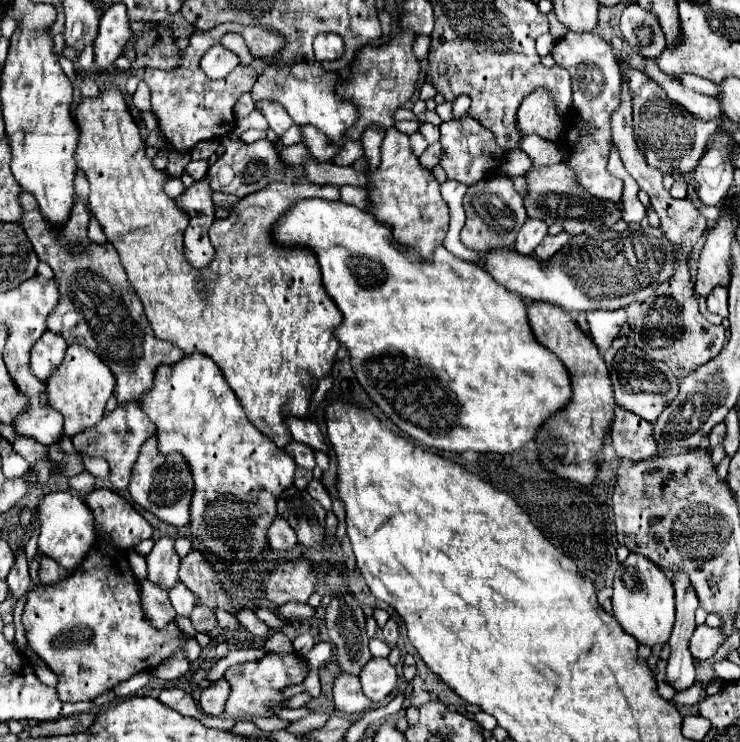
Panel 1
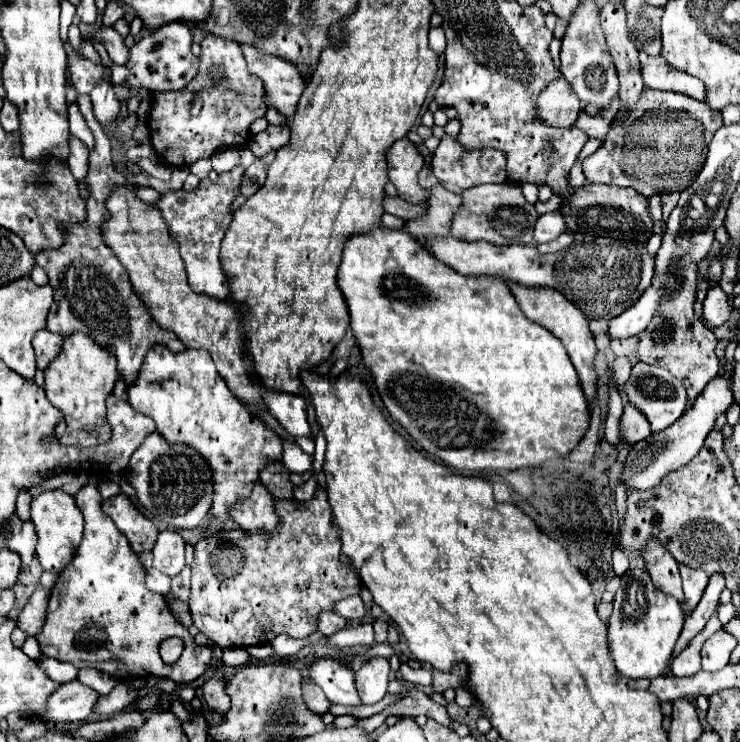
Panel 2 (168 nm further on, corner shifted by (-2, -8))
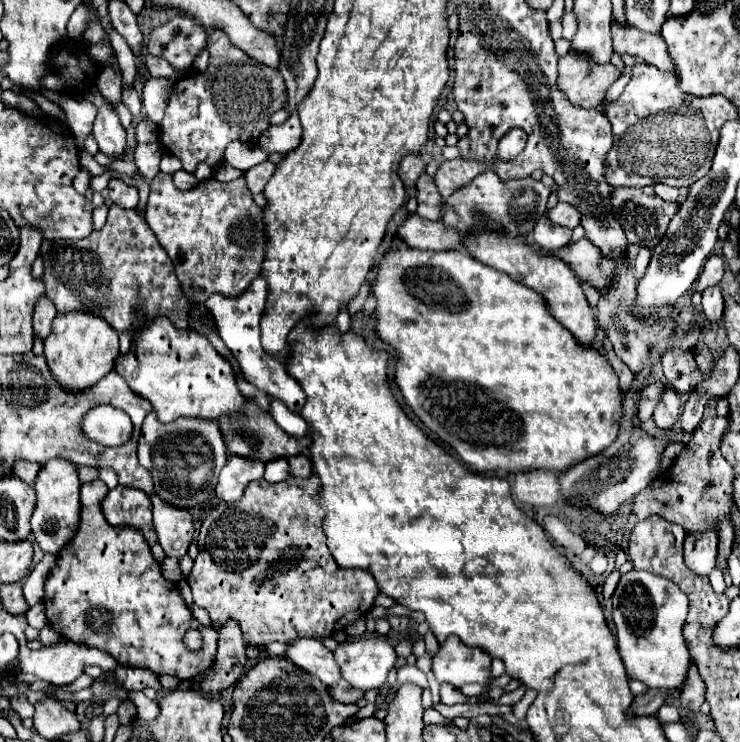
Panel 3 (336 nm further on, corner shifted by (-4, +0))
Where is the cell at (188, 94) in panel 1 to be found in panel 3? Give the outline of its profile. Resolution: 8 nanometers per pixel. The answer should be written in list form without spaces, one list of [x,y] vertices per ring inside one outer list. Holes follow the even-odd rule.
[[[214,30],[214,34],[208,36],[208,54],[210,66],[206,72],[194,72],[190,74],[190,78],[182,78],[174,84],[164,120],[160,124],[160,140],[164,148],[182,162],[182,168],[186,172],[194,172],[200,162],[208,164],[210,168],[218,166],[224,160],[226,146],[234,140],[258,142],[262,132],[270,128],[270,116],[286,104],[286,86],[280,72],[260,64],[258,60],[252,60],[246,52],[242,52],[228,40],[226,32]]]

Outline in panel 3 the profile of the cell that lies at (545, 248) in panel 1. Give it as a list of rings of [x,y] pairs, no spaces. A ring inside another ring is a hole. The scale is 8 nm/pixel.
[[[542,216],[532,230],[532,242],[544,252],[554,252],[554,250],[564,248],[570,242],[570,236],[572,236],[570,228],[558,226],[550,222],[546,216]]]

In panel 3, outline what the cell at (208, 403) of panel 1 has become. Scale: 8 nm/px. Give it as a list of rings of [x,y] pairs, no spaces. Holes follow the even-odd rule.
[[[156,316],[148,326],[144,326],[132,340],[130,352],[120,354],[114,362],[114,370],[128,382],[132,392],[146,398],[158,414],[160,422],[172,422],[180,416],[196,416],[196,418],[212,418],[218,420],[220,414],[232,414],[242,410],[244,396],[236,386],[236,376],[226,358],[222,358],[206,336],[198,334],[192,328],[176,328],[166,316]]]

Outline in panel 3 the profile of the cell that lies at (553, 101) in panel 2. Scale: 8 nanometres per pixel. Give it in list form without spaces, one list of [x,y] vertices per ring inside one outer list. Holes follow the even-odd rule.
[[[568,52],[558,62],[558,84],[568,100],[576,106],[596,108],[604,102],[606,90],[620,78],[620,70],[612,64],[596,64],[588,56]]]

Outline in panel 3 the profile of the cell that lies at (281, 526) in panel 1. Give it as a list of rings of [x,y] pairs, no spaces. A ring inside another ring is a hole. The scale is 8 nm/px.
[[[230,456],[226,466],[220,472],[218,484],[216,484],[216,496],[220,500],[232,502],[238,500],[252,480],[260,480],[264,474],[264,462],[260,460],[248,460],[242,456]]]

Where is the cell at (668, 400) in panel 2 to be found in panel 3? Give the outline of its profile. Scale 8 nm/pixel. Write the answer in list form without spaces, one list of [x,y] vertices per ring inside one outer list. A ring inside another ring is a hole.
[[[668,388],[662,396],[662,400],[658,402],[656,410],[654,410],[654,422],[660,430],[672,430],[674,424],[680,418],[680,394],[676,394],[672,388]]]

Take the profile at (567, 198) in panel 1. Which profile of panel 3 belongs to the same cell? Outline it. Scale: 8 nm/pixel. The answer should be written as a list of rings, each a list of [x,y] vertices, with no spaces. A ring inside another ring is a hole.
[[[652,186],[644,188],[614,188],[612,192],[612,208],[616,212],[616,218],[620,220],[628,240],[636,246],[644,246],[648,250],[654,250],[658,242],[664,238],[666,228],[670,220],[678,214],[680,202],[664,202]]]

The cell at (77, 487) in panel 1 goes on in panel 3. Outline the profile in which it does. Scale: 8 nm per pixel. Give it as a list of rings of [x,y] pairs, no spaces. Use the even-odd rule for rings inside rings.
[[[102,480],[82,484],[80,490],[80,526],[76,536],[58,552],[56,566],[50,570],[44,586],[44,608],[50,626],[60,632],[66,640],[90,644],[106,650],[122,666],[148,668],[156,674],[170,674],[178,680],[190,680],[204,674],[216,656],[216,630],[202,626],[186,606],[178,586],[162,576],[160,564],[154,560],[150,546],[136,528],[112,526],[102,514],[102,500],[108,488]],[[198,628],[204,636],[204,648],[200,652],[186,650],[182,636],[186,630]]]

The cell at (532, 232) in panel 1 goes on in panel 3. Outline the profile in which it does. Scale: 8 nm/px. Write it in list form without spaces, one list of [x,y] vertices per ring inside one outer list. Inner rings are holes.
[[[558,202],[556,208],[546,212],[546,216],[554,224],[560,224],[560,226],[566,226],[566,228],[576,228],[582,220],[582,214],[578,212],[578,208],[574,208],[572,204],[566,204],[566,202]]]

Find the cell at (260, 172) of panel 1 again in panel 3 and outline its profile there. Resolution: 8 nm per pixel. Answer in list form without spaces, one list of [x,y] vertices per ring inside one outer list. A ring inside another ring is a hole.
[[[262,162],[262,164],[258,164],[258,166],[254,166],[254,168],[250,168],[248,172],[246,172],[246,184],[248,184],[248,190],[252,192],[252,194],[262,194],[264,192],[264,186],[266,186],[266,182],[272,178],[272,174],[276,172],[276,164],[274,162]]]

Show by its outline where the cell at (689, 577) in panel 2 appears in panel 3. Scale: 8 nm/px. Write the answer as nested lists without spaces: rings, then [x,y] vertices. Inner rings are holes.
[[[714,528],[702,534],[688,534],[684,540],[684,560],[688,568],[700,572],[700,576],[708,576],[716,566],[716,546],[718,534]]]

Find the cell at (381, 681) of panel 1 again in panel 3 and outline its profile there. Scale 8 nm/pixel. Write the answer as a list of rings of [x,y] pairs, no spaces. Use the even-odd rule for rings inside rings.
[[[384,638],[350,640],[350,642],[338,644],[338,648],[334,650],[334,660],[336,660],[336,664],[342,672],[342,678],[348,684],[368,692],[372,688],[380,688],[380,686],[386,684],[388,672],[394,668],[394,662],[396,662],[396,650]]]

